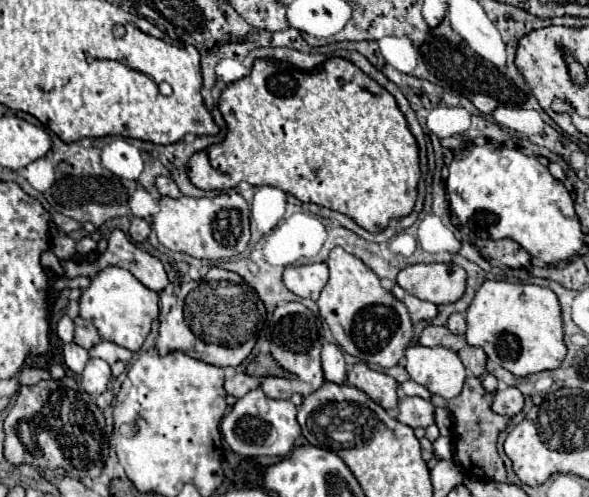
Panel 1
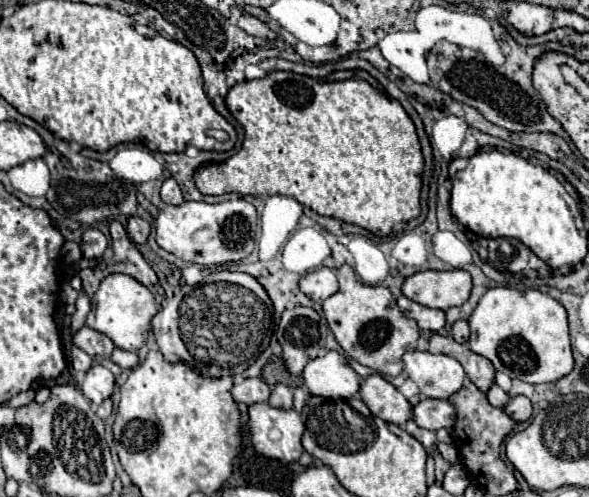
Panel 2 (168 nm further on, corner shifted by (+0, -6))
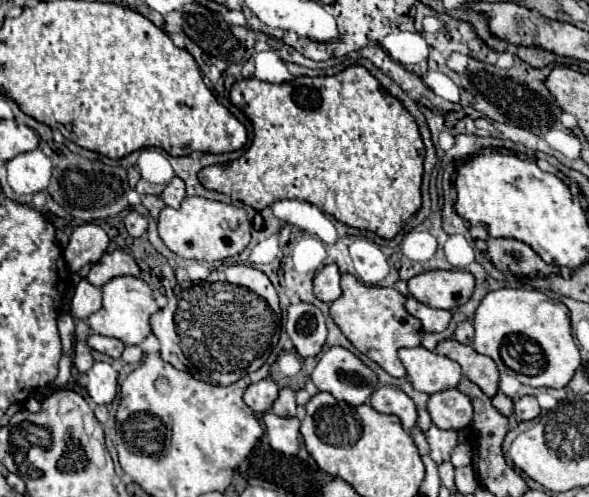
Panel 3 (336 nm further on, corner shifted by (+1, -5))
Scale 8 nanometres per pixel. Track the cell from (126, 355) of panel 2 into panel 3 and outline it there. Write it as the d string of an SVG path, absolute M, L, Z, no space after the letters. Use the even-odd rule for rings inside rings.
M127 346L121 354L121 360L127 364L137 364L141 362L141 358L143 358L143 350L139 346Z

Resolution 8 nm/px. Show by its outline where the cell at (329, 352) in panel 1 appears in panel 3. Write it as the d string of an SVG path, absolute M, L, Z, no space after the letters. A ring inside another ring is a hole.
M333 346L321 354L311 380L321 392L329 392L335 400L351 406L365 404L377 388L377 376L355 354L341 346Z

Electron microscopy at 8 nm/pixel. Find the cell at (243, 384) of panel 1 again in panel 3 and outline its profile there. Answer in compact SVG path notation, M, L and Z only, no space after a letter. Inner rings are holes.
M265 378L265 380L259 380L255 384L249 384L245 394L243 394L243 400L253 412L263 414L271 408L273 400L277 398L277 390L279 390L277 384L269 378Z

